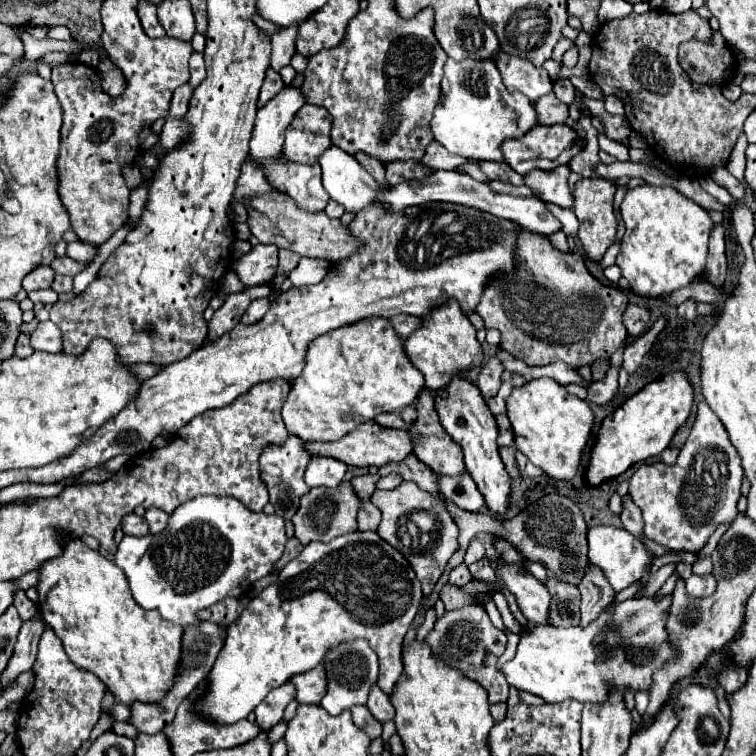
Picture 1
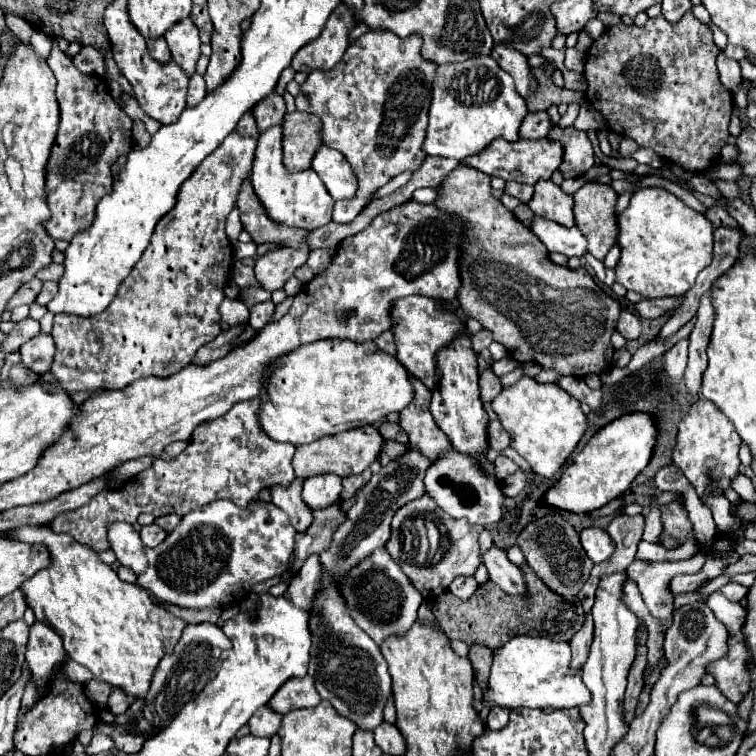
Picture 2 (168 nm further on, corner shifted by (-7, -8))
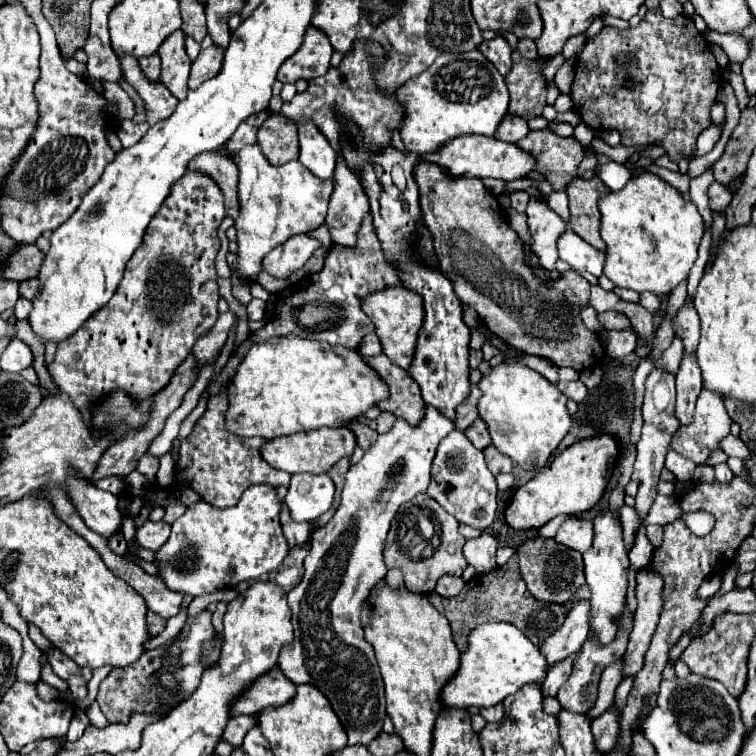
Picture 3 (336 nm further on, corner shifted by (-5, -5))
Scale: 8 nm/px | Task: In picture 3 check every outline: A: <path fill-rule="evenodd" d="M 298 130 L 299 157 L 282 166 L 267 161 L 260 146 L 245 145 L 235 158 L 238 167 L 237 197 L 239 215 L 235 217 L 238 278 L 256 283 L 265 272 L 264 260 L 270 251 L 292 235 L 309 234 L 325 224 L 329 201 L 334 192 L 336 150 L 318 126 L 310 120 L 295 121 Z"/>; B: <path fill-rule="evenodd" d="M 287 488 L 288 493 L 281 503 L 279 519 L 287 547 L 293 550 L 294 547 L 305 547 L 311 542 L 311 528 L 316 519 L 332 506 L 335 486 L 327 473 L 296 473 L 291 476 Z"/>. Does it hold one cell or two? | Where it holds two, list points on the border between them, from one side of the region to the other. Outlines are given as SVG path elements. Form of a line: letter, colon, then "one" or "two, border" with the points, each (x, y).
A: two, border (297, 160), (320, 178), (332, 178)
B: two, border (283, 501), (289, 516), (294, 521), (304, 521), (312, 525)

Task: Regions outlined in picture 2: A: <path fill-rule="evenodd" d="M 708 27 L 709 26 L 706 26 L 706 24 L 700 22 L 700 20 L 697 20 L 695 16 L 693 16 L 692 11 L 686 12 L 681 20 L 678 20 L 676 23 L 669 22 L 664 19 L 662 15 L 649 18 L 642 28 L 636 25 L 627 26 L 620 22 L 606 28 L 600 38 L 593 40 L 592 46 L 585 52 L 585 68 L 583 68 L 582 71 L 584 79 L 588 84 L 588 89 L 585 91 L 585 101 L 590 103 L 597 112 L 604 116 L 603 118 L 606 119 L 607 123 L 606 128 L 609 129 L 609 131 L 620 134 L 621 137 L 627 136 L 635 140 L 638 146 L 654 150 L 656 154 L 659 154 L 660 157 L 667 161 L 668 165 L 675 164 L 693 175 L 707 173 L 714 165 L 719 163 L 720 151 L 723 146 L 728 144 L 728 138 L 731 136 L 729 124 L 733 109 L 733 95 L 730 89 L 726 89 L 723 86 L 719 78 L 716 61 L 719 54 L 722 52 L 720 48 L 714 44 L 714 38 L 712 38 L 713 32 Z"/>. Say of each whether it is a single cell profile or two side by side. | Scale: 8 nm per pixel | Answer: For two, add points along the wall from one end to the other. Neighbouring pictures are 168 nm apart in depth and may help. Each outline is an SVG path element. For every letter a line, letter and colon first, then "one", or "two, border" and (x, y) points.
A: one

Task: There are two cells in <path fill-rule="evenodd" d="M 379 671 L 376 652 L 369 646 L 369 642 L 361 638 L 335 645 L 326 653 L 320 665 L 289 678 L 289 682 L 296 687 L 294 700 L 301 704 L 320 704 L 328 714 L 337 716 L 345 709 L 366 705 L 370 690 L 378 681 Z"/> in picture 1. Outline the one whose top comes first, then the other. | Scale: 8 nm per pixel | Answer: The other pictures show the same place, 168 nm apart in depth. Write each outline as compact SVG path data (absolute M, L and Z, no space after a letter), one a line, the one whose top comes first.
M363 638L343 641L340 645L335 645L333 649L326 653L321 665L324 666L328 683L326 685L325 697L322 698L320 706L328 714L337 716L345 709L366 705L370 690L373 685L376 685L380 671L378 656L369 646L369 642Z
M320 664L305 673L289 678L289 682L296 687L294 700L301 704L320 704L325 697L328 678L324 666Z

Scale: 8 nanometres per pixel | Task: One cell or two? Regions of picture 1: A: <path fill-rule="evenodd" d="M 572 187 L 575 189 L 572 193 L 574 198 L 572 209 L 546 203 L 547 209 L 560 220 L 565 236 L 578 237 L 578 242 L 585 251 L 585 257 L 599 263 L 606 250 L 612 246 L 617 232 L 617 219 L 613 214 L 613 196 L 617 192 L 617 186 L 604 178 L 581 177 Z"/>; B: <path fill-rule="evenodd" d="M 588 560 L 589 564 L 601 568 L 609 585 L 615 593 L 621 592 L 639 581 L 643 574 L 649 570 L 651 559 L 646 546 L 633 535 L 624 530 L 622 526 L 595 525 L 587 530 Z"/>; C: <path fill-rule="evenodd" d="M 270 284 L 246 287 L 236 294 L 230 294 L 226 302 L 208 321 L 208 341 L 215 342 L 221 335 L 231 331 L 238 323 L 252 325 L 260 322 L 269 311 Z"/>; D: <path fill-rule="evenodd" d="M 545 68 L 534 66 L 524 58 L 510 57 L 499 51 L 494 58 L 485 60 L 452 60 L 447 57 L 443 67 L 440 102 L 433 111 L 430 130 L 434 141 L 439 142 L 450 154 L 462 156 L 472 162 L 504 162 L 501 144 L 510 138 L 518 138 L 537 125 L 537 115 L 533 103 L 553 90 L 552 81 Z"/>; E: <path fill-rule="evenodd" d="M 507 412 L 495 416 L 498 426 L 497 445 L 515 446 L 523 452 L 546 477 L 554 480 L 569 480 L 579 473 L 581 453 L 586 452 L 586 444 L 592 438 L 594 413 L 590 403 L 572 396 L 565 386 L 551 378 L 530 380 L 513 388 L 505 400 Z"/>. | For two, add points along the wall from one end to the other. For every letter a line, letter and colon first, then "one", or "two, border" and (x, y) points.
A: two, border (572, 208), (572, 212), (577, 219), (578, 236)
B: one
C: two, border (267, 297), (257, 297), (241, 315), (240, 322)
D: two, border (494, 58), (494, 64), (500, 72), (506, 89), (522, 93), (532, 103)
E: two, border (504, 413), (512, 430), (514, 444)

